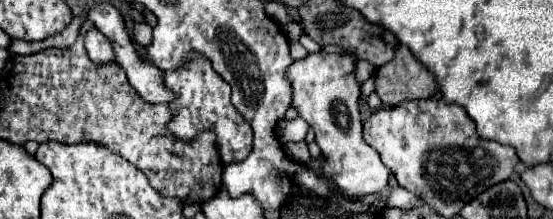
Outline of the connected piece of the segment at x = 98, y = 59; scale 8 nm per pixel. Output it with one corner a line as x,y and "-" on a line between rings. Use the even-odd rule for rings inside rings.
93,28
91,32
87,32
87,36
85,36
85,48
87,48
87,54
89,54
91,62
97,64
97,66
115,62
115,52
113,52
111,42
97,28

